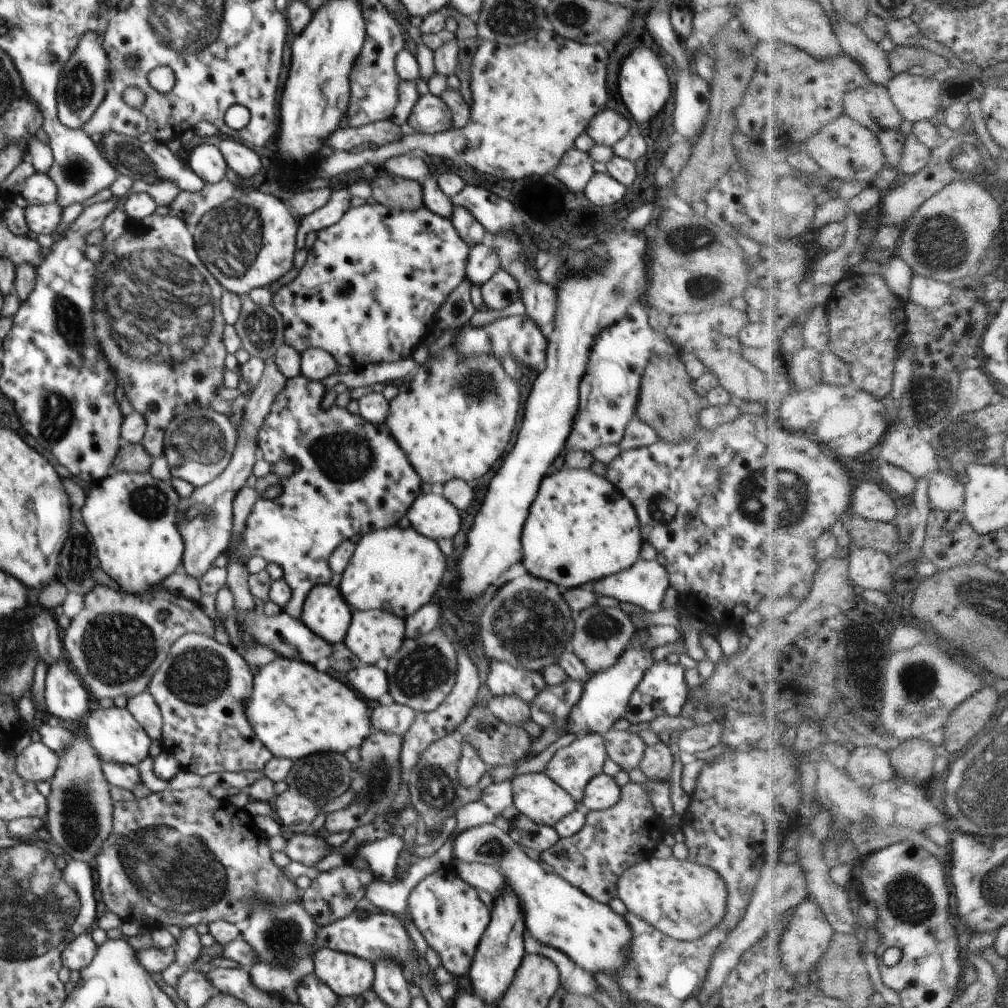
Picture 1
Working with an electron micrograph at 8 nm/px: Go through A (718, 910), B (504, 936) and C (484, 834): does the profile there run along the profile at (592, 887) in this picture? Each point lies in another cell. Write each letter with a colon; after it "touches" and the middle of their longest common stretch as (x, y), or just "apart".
A: touches (625, 869)
B: apart
C: touches (569, 882)

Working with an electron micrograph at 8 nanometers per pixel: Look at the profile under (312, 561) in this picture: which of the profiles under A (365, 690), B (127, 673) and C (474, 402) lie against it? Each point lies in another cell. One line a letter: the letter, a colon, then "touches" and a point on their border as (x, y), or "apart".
A: apart
B: apart
C: touches (403, 451)

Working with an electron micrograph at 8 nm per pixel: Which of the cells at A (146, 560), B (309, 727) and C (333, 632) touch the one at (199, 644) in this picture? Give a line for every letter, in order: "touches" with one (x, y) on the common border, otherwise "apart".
A: apart
B: touches (251, 724)
C: apart

